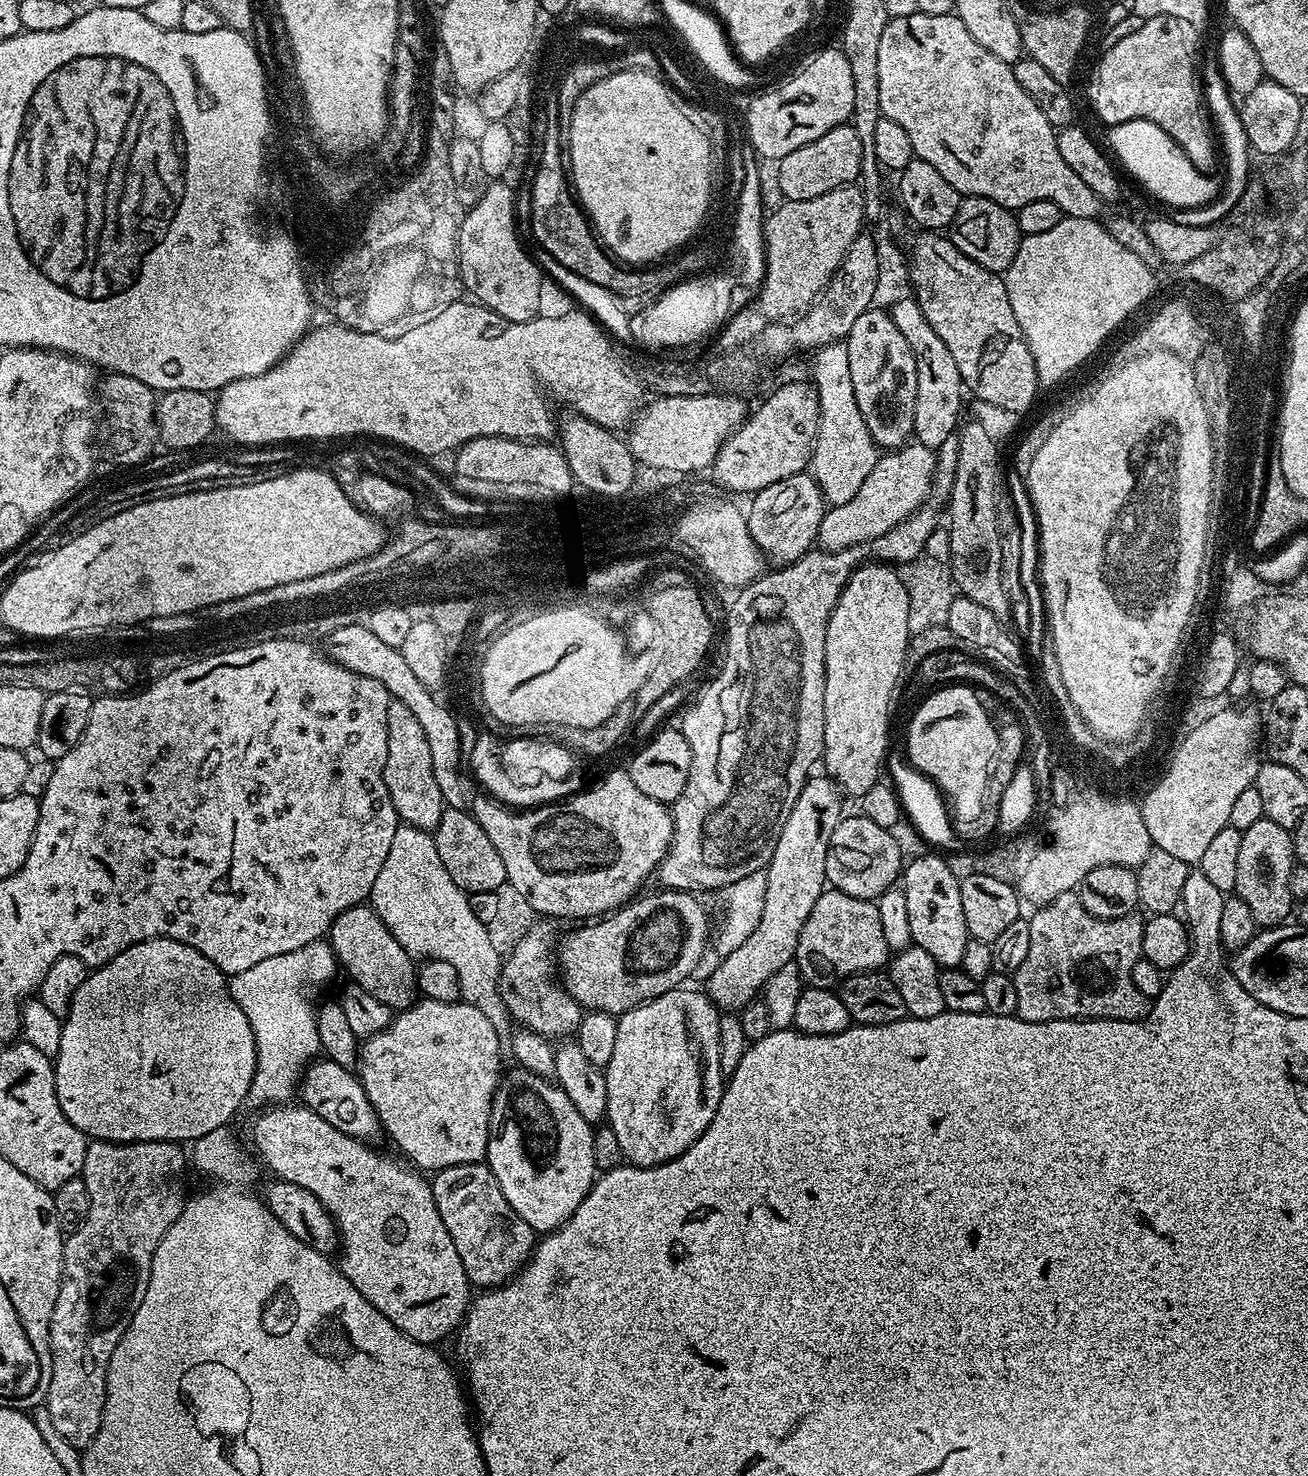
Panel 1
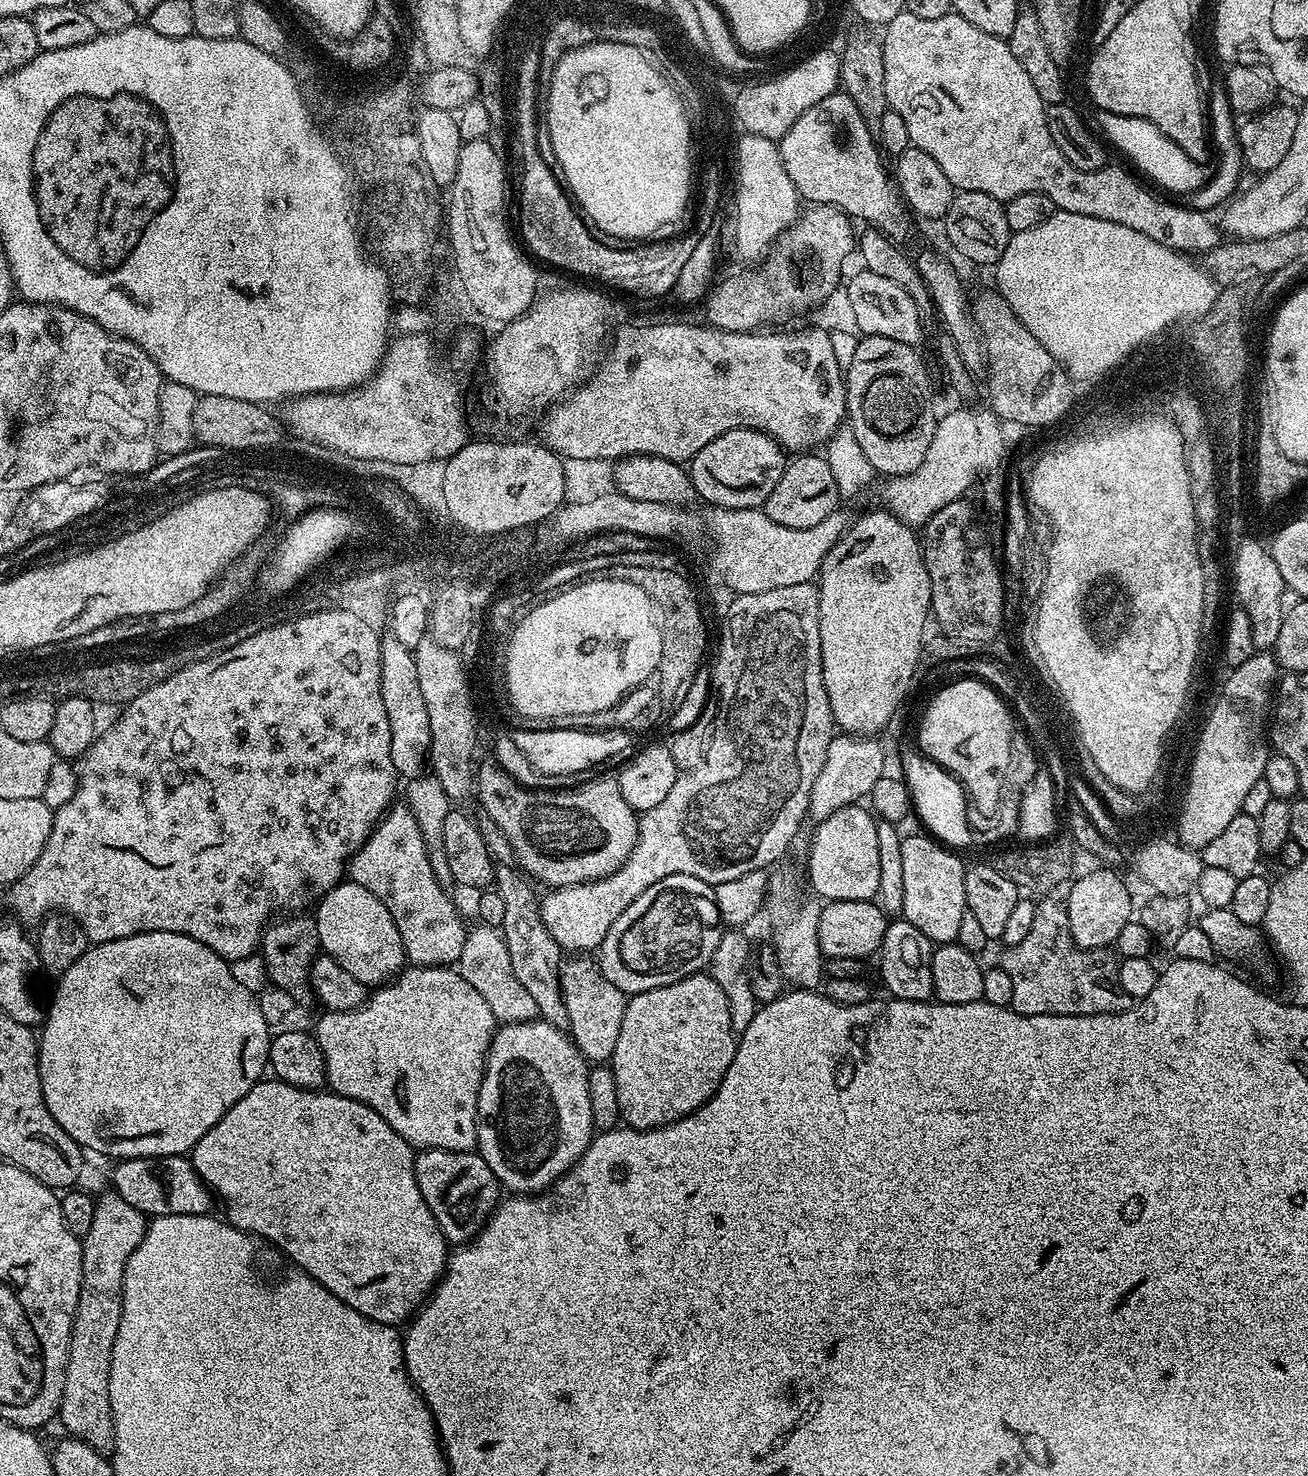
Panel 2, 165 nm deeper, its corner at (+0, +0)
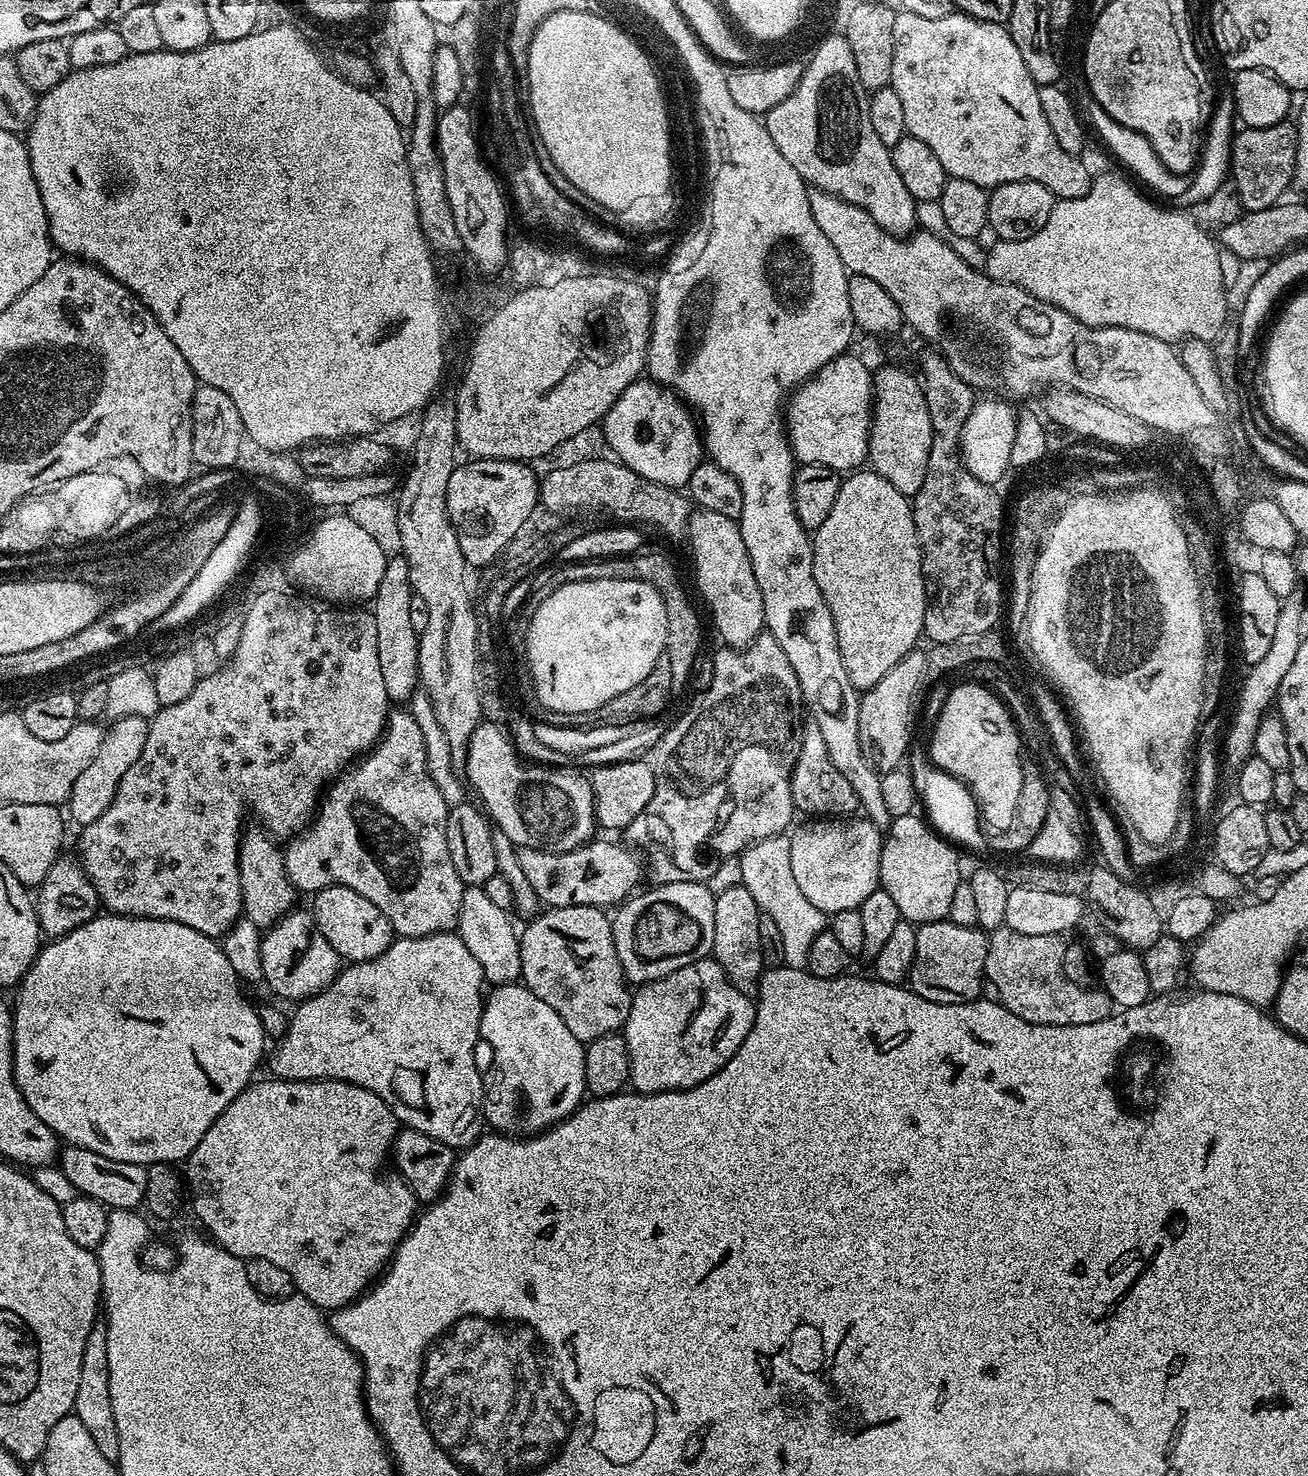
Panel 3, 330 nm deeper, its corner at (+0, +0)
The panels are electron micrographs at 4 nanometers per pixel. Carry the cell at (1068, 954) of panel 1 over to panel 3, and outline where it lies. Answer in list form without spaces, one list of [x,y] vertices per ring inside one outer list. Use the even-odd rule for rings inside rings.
[[[1002,927],[987,933],[987,938],[984,974],[987,983],[998,989],[998,1003],[1010,1014],[1042,1026],[1086,1026],[1112,1015],[1114,1005],[1103,988],[1083,988],[1066,978],[1062,970],[1066,944],[1060,936],[1018,934],[1018,930]]]

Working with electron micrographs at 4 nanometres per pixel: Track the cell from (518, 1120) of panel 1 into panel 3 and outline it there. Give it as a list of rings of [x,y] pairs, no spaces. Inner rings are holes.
[[[523,983],[498,984],[487,993],[480,1034],[483,1043],[492,1047],[492,1069],[484,1076],[482,1105],[483,1119],[492,1127],[489,1129],[527,1138],[545,1132],[580,1107],[586,1096],[585,1045]]]

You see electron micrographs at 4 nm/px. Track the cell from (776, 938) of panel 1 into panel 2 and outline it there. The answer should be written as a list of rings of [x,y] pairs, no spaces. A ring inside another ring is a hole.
[[[851,734],[833,735],[830,742],[830,750],[826,750],[826,762],[822,762],[822,770],[818,770],[818,778],[814,778],[814,786],[810,790],[810,802],[808,803],[808,816],[813,821],[819,822],[826,819],[834,810],[842,810],[848,804],[855,804],[871,797],[874,790],[874,782],[886,775],[884,768],[884,748],[879,744],[879,739],[871,736],[854,736]]]

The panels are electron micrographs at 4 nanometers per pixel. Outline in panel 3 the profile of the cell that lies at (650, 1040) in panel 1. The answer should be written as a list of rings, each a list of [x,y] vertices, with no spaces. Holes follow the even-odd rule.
[[[715,958],[695,960],[690,966],[682,966],[682,970],[674,970],[674,974],[666,974],[661,980],[652,980],[648,984],[639,985],[639,987],[632,992],[630,1014],[626,1018],[622,1029],[622,1035],[628,1047],[628,1057],[630,1058],[628,1078],[631,1087],[637,1092],[654,1094],[655,1092],[677,1092],[678,1090],[686,1090],[687,1088],[693,1088],[702,1082],[706,1082],[706,1078],[718,1074],[718,1070],[722,1070],[722,1066],[726,1066],[726,1062],[730,1062],[730,1058],[734,1058],[738,1046],[742,1046],[742,1042],[746,1042],[746,1034],[750,1034],[750,1030],[754,1026],[755,1017],[756,1005],[753,997],[742,994],[734,987],[730,982],[730,978],[722,970],[722,966]]]

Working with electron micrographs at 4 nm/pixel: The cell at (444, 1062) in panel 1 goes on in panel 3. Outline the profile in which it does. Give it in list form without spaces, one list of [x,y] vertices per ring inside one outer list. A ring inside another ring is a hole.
[[[455,931],[450,932],[435,932],[429,936],[402,936],[393,939],[392,945],[387,948],[382,954],[378,954],[378,958],[370,958],[369,960],[357,960],[349,963],[347,966],[341,967],[340,972],[334,978],[332,985],[326,990],[322,990],[318,995],[311,996],[309,1000],[301,1000],[295,1005],[296,1013],[291,1013],[288,1028],[283,1036],[279,1037],[276,1049],[272,1052],[272,1072],[273,1077],[281,1080],[341,1080],[342,1082],[350,1082],[354,1086],[362,1086],[366,1090],[370,1090],[374,1094],[378,1094],[382,1098],[382,1102],[386,1102],[386,1106],[390,1106],[390,1110],[395,1114],[397,1121],[403,1127],[413,1128],[422,1134],[426,1134],[430,1138],[434,1138],[438,1142],[442,1142],[447,1148],[453,1150],[463,1150],[470,1147],[473,1142],[479,1140],[482,1135],[482,1105],[484,1103],[484,1076],[482,1068],[476,1065],[476,1043],[481,1043],[482,1037],[480,1034],[480,1019],[484,1013],[484,1005],[486,1003],[486,981],[482,974],[482,966],[478,966],[478,958],[474,958],[474,954],[470,954],[470,949],[467,948],[466,942],[462,942],[462,938]]]

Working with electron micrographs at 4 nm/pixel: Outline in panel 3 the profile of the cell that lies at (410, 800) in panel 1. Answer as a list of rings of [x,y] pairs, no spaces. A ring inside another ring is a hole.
[[[403,554],[389,555],[370,611],[374,618],[374,626],[378,626],[378,663],[382,666],[382,682],[386,686],[388,699],[392,702],[411,701],[412,693],[417,691],[420,684],[420,638],[414,630],[414,625],[410,623],[410,598],[413,594],[410,566],[406,558]]]

